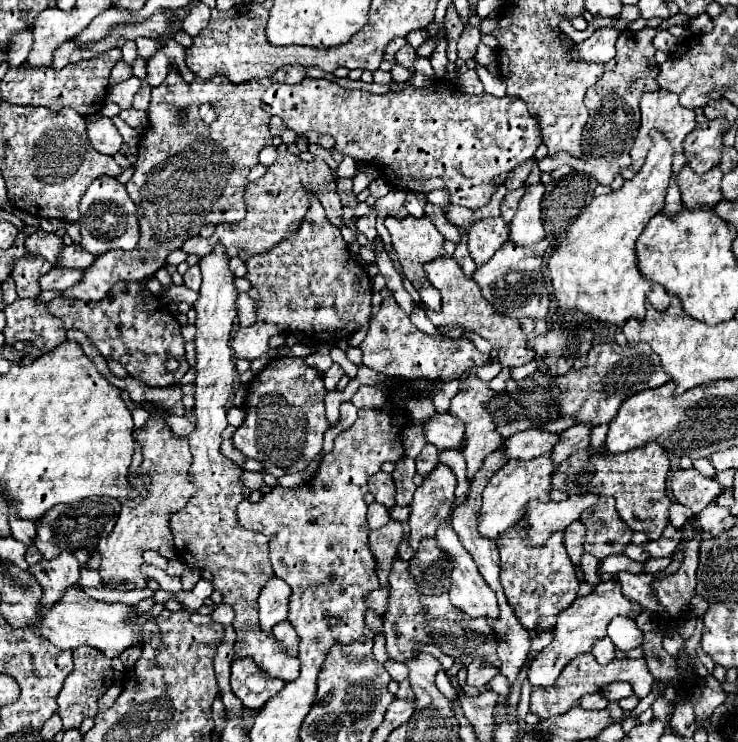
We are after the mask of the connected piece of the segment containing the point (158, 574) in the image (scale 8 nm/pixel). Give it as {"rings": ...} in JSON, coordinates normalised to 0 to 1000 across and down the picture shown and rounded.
{"rings":[[[194,761],[191,772],[196,772],[196,778],[202,778],[202,780],[210,780],[221,796],[229,796],[229,799],[243,799],[245,796],[245,780],[226,775],[221,767]]]}

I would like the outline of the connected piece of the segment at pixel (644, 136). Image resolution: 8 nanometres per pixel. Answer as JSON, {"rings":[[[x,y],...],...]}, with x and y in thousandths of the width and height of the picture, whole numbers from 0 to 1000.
{"rings":[[[893,120],[888,125],[874,125],[869,131],[869,171],[866,171],[866,182],[860,185],[860,193],[858,193],[858,201],[855,201],[855,214],[858,217],[871,217],[877,212],[879,195],[882,195],[882,185],[879,185],[882,174],[890,174],[890,177],[896,177],[896,179],[901,179],[907,185],[907,190],[915,204],[912,212],[912,235],[913,237],[919,237],[923,230],[923,222],[928,222],[931,217],[925,194],[928,185],[942,174],[942,150],[923,144],[917,128],[912,128],[907,123],[896,123]]]}

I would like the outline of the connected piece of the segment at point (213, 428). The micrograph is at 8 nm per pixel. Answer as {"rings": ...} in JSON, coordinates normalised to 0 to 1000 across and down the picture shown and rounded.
{"rings":[[[297,330],[289,341],[270,352],[275,381],[270,389],[270,406],[264,408],[267,419],[267,451],[264,451],[264,470],[267,470],[267,505],[264,505],[264,578],[251,589],[259,611],[262,624],[256,632],[256,648],[264,654],[264,667],[253,675],[253,681],[229,697],[229,710],[237,726],[237,745],[248,753],[256,764],[283,767],[289,772],[289,794],[299,796],[302,813],[313,815],[318,823],[316,848],[321,853],[318,861],[318,885],[340,885],[348,899],[354,899],[362,910],[383,915],[386,920],[402,915],[405,910],[405,888],[392,885],[386,877],[378,875],[370,856],[351,850],[351,818],[348,805],[354,791],[370,778],[370,767],[364,759],[362,732],[364,726],[354,718],[329,713],[321,705],[318,686],[332,673],[329,654],[324,648],[327,629],[299,613],[299,581],[310,573],[305,565],[308,543],[316,532],[318,516],[318,481],[310,465],[318,419],[321,392],[316,384],[318,371],[310,365],[310,346],[305,344],[302,333]]]}

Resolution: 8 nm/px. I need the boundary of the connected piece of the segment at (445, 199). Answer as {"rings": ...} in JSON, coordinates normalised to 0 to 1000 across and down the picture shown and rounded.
{"rings":[[[593,255],[581,260],[580,263],[577,263],[577,267],[581,274],[598,279],[602,279],[603,276],[607,276],[611,272],[608,260],[606,260],[606,257],[599,255]]]}

